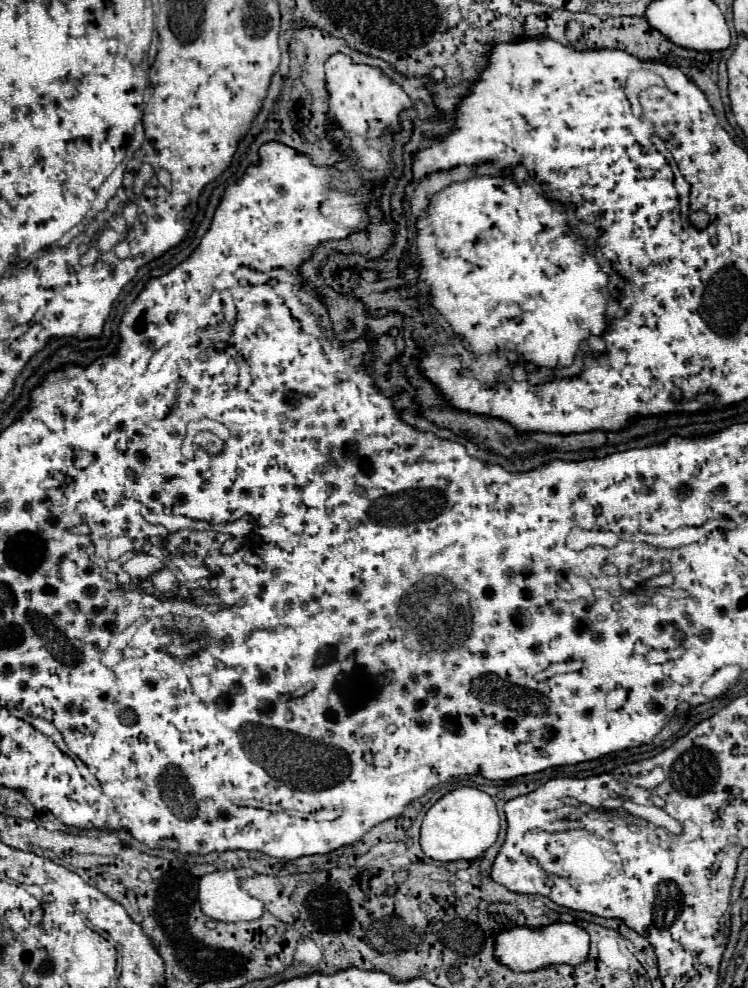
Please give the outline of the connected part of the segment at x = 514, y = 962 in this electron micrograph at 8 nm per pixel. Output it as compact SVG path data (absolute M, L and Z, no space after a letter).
M553 922L545 928L509 928L497 936L497 960L515 972L535 972L541 968L569 964L579 966L589 958L589 934L577 924Z

